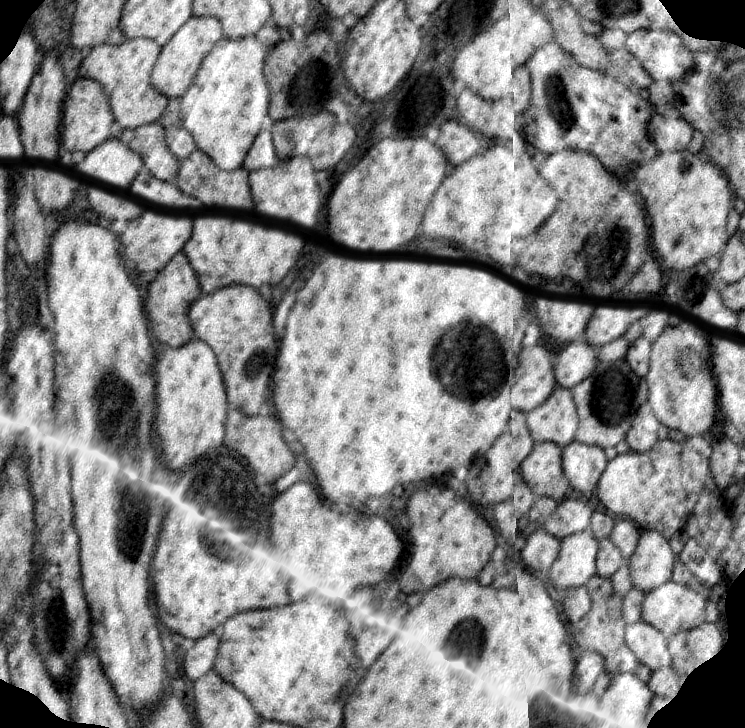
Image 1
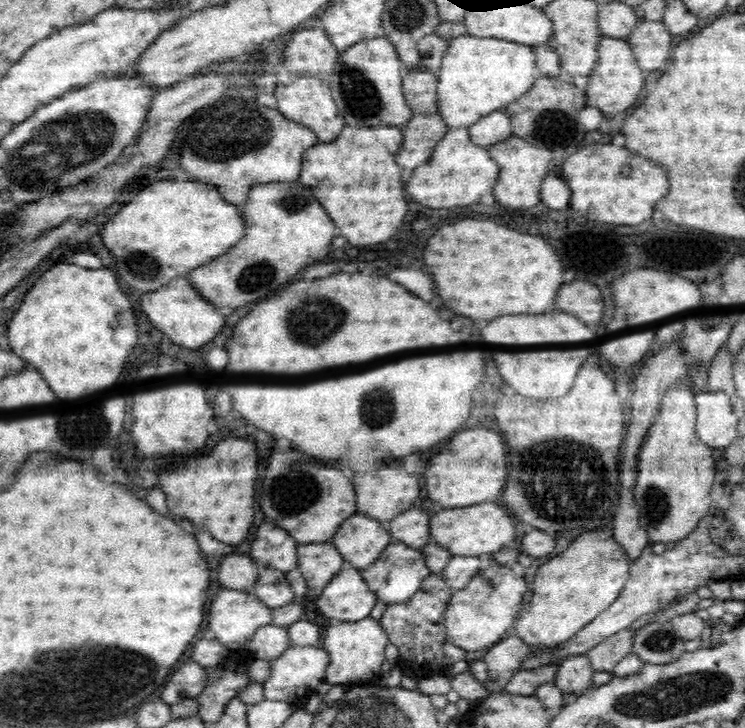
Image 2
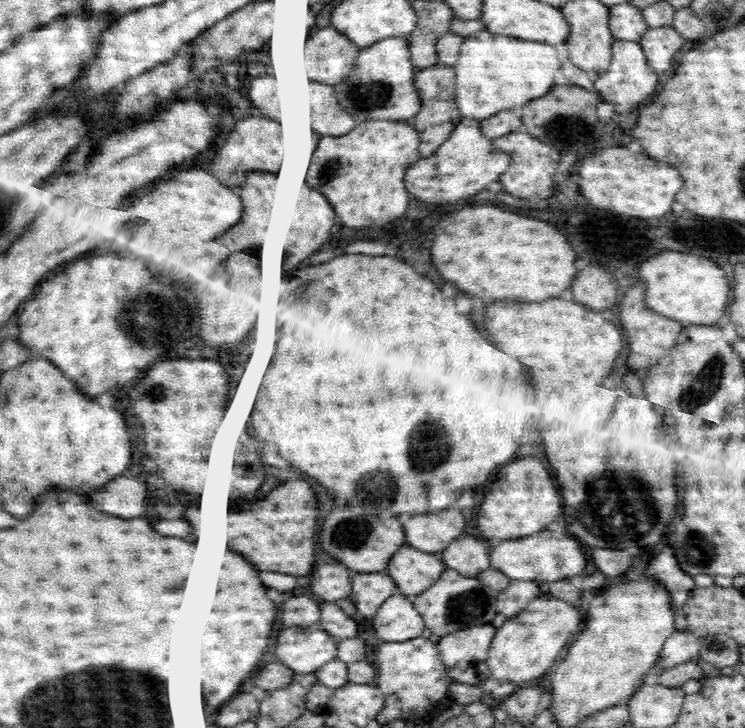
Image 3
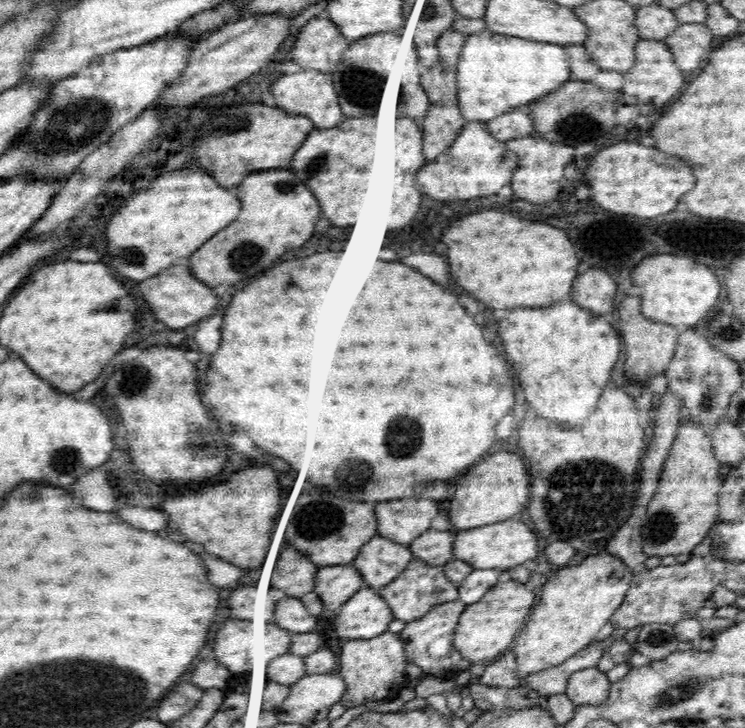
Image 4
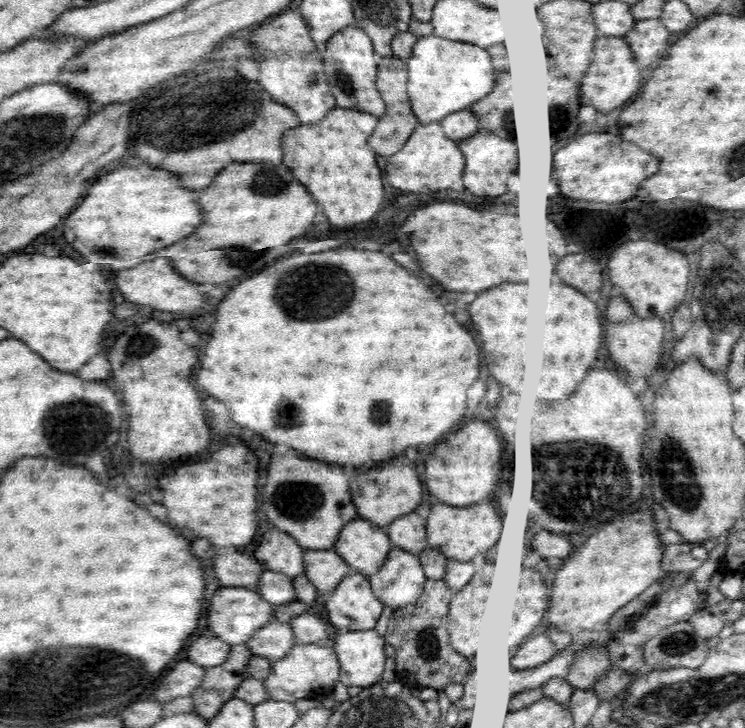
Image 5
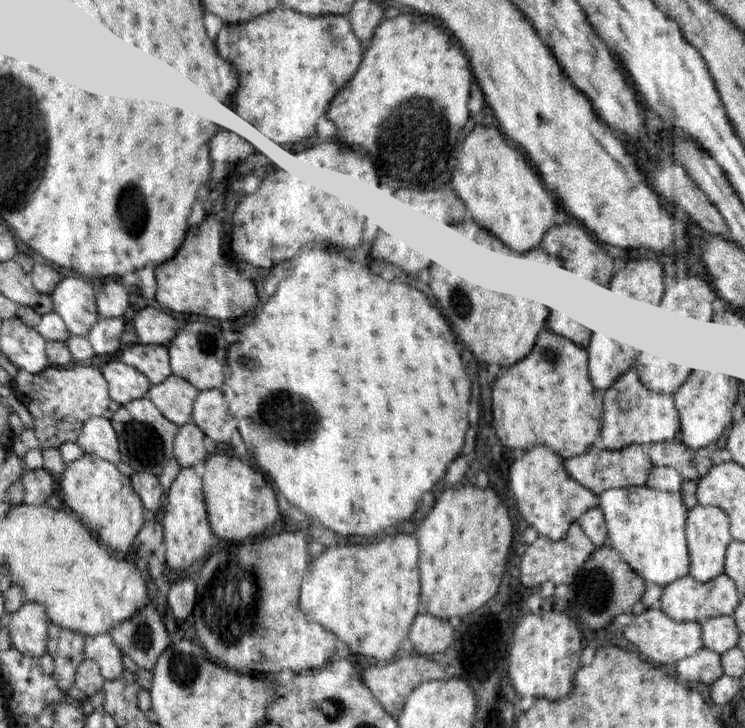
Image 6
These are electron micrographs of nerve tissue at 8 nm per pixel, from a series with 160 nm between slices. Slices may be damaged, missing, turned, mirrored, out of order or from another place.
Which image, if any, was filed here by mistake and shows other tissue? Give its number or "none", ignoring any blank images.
none

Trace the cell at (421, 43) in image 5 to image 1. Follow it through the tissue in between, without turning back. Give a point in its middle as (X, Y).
(224, 106)

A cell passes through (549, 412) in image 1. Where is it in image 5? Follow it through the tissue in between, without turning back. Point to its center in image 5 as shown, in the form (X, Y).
(364, 548)

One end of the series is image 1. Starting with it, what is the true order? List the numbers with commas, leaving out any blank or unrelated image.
1, 6, 3, 4, 2, 5

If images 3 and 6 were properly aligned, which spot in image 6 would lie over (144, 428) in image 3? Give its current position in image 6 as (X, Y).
(309, 147)

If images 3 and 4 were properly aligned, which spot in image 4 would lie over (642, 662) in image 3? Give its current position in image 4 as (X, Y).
(582, 652)

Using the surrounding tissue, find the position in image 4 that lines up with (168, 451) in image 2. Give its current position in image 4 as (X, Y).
(157, 476)

